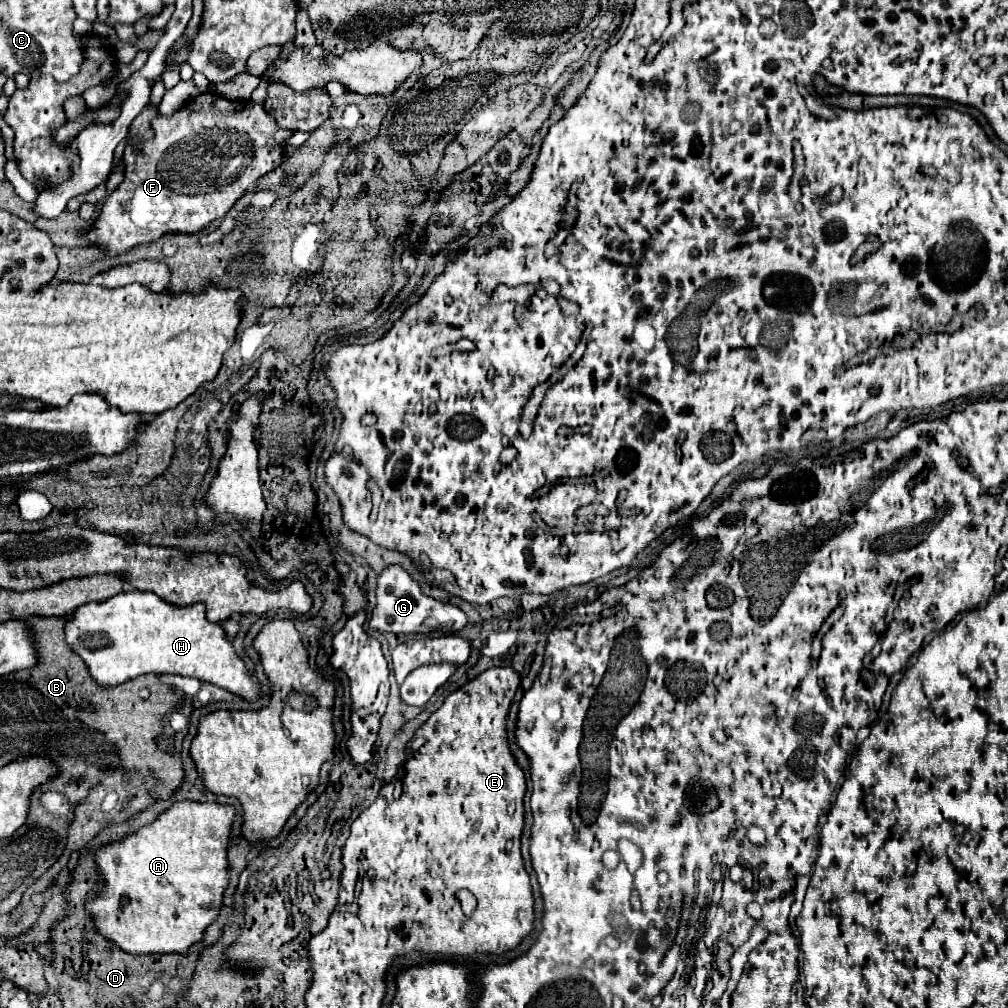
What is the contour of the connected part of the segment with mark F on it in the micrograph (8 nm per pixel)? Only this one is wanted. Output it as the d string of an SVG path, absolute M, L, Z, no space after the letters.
M212 92L186 100L184 106L170 116L158 114L150 122L150 128L154 132L152 140L134 138L126 146L124 182L104 200L96 226L86 234L96 246L112 256L140 244L150 244L168 232L196 234L212 220L222 218L240 196L256 186L258 178L282 164L286 140L294 134L294 130L280 128L276 118L262 104L252 100L236 102Z

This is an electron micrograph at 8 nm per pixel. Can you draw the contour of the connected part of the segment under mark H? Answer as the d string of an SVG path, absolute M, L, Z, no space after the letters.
M140 590L120 592L102 602L82 604L68 620L66 642L72 646L72 650L76 650L84 658L88 670L92 672L92 678L96 678L100 686L118 686L136 676L154 672L154 674L192 676L202 682L210 682L218 688L224 688L232 694L238 694L248 702L256 702L262 696L260 682L250 674L246 662L238 656L232 642L226 638L226 630L222 628L222 624L208 622L206 606L202 602L196 602L192 606L174 606L152 592L140 592Z

